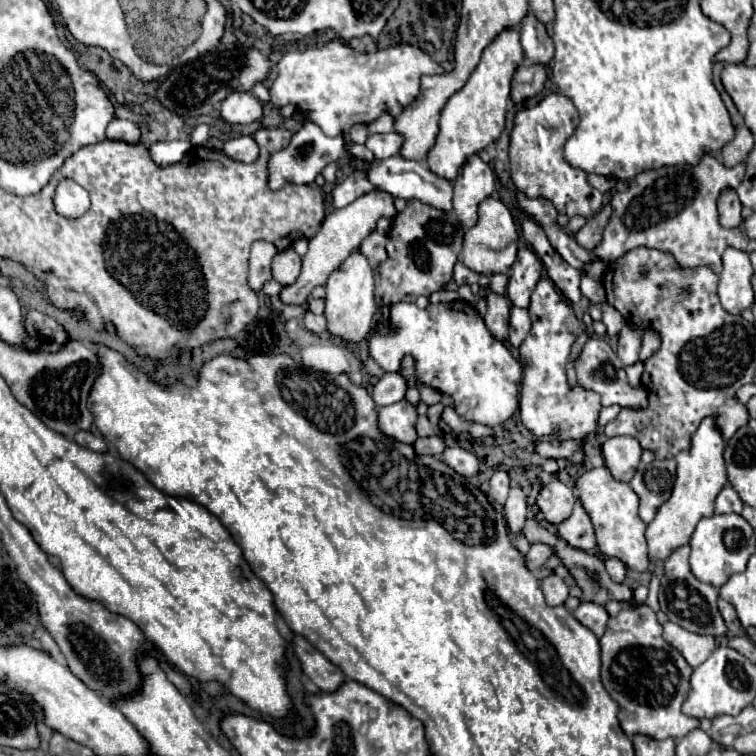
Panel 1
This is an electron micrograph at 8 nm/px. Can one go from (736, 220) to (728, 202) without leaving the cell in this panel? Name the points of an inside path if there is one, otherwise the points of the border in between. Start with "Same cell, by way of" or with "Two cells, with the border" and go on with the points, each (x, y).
Same cell, by way of (729, 213)

